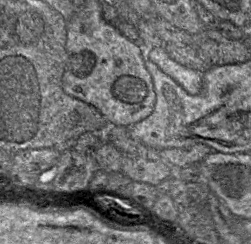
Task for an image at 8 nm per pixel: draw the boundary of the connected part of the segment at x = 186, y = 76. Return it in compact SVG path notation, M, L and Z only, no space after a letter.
M164 47L146 48L147 58L175 80L187 93L197 95L203 86L203 72L187 68L173 60Z

